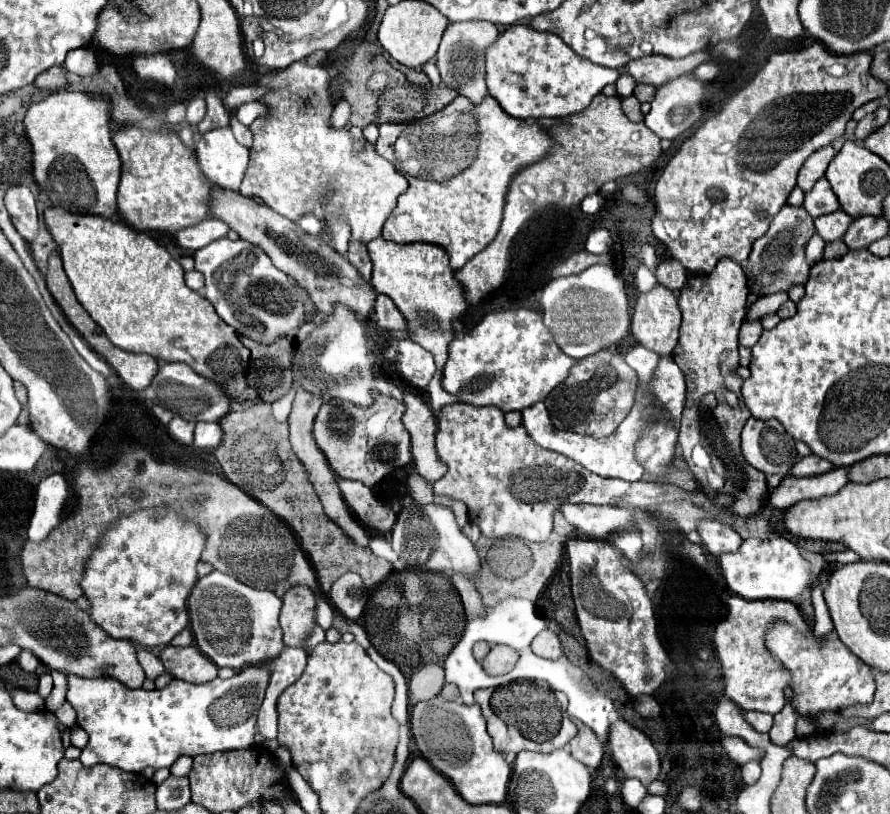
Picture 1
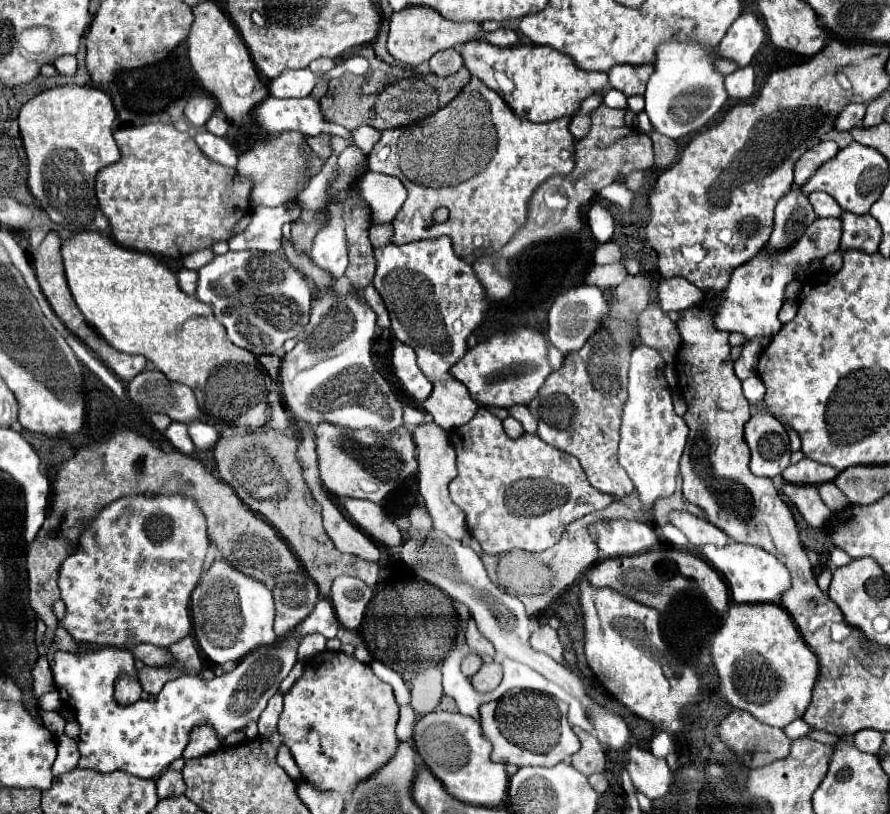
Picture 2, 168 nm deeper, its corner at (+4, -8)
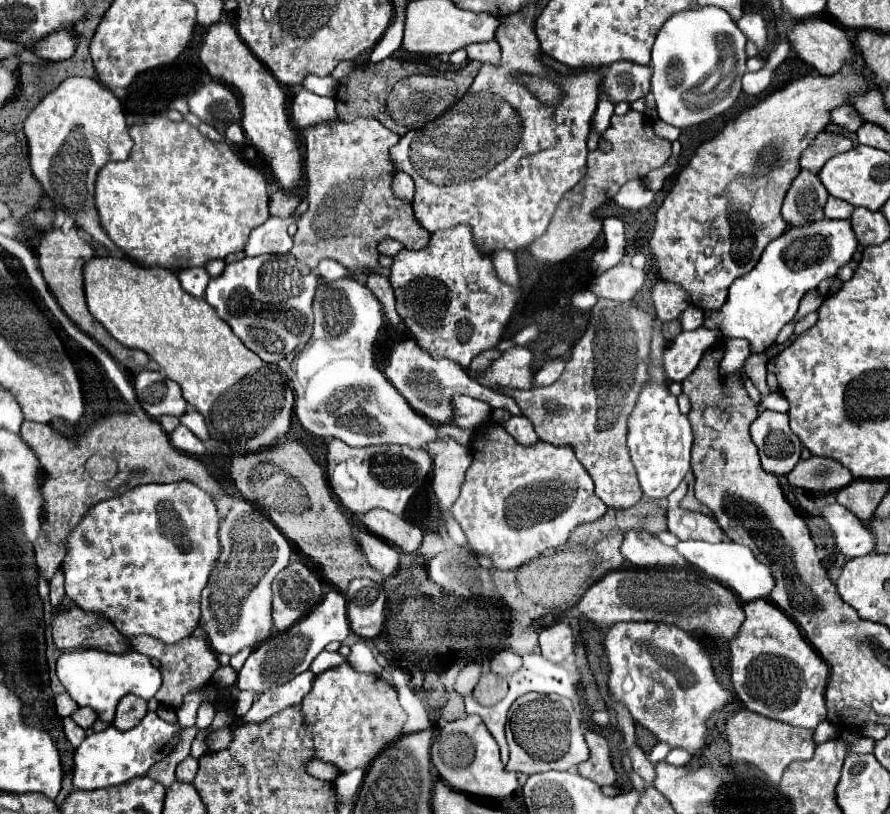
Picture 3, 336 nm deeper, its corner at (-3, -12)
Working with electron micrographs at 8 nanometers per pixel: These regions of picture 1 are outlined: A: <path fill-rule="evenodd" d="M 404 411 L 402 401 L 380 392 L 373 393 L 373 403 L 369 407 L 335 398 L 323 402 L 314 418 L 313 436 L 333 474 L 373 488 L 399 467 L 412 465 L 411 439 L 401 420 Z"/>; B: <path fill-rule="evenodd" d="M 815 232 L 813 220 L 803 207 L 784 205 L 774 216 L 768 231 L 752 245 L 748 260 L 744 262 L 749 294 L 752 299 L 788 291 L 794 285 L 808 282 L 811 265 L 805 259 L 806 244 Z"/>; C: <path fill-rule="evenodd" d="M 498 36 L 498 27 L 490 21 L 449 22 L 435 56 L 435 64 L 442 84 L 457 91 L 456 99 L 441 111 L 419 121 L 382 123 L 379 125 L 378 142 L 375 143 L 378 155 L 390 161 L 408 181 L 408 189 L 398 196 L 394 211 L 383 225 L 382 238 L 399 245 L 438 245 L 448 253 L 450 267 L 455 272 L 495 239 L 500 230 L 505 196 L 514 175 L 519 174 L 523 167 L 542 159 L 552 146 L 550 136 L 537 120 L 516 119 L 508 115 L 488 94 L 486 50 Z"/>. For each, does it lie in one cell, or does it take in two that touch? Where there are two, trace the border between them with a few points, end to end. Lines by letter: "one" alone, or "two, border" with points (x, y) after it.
A: one
B: one
C: two, border (457, 94), (463, 95), (471, 103), (479, 103), (488, 94)

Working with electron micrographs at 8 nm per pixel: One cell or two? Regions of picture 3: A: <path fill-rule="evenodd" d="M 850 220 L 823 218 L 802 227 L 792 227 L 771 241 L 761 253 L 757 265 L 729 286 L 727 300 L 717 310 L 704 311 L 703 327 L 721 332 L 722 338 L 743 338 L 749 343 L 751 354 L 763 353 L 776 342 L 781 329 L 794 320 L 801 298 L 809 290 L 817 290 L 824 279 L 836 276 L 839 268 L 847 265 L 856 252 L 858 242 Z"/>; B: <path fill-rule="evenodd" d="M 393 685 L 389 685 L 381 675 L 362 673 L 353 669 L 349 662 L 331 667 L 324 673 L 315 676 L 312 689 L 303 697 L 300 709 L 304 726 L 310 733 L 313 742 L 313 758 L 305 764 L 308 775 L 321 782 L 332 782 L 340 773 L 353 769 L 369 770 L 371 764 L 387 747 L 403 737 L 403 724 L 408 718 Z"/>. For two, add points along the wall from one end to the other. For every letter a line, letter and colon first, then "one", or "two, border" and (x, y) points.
A: one
B: two, border (313, 758), (318, 761), (328, 762), (340, 772)

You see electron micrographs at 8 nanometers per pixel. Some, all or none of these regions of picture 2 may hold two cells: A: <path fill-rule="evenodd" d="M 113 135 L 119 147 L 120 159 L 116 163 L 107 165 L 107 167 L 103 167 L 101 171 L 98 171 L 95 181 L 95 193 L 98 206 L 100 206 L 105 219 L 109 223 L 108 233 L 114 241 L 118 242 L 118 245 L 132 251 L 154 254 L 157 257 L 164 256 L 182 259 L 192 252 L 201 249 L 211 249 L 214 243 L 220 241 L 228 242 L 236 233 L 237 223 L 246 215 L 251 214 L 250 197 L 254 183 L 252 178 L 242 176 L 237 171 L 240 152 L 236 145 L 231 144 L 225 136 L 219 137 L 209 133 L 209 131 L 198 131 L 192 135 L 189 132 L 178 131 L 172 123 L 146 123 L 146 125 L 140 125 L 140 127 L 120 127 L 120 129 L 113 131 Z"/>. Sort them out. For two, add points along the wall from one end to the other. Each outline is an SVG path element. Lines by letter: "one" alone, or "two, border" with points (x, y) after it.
A: two, border (193, 135), (194, 142), (207, 157), (225, 166), (236, 168)

